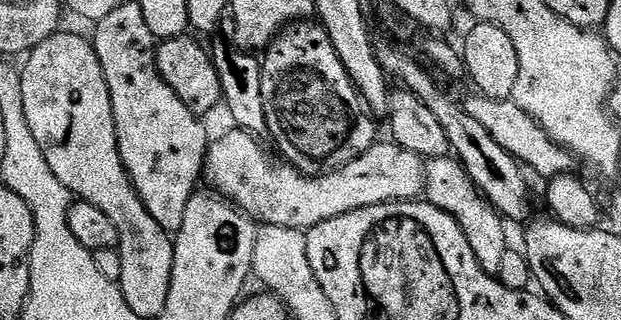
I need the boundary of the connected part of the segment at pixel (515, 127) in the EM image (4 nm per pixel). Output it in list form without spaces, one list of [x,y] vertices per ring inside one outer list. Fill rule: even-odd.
[[[480,94],[472,95],[468,100],[462,101],[463,109],[469,114],[469,118],[477,118],[477,122],[481,122],[481,126],[485,126],[489,134],[493,134],[493,142],[497,142],[497,146],[501,146],[501,150],[505,150],[513,159],[518,160],[520,165],[528,169],[531,167],[537,175],[543,176],[542,178],[576,171],[577,158],[574,154],[553,142],[553,138],[547,136],[546,130],[533,117],[525,114],[525,110],[521,110],[521,106],[517,106],[514,100],[494,101],[493,98]]]

